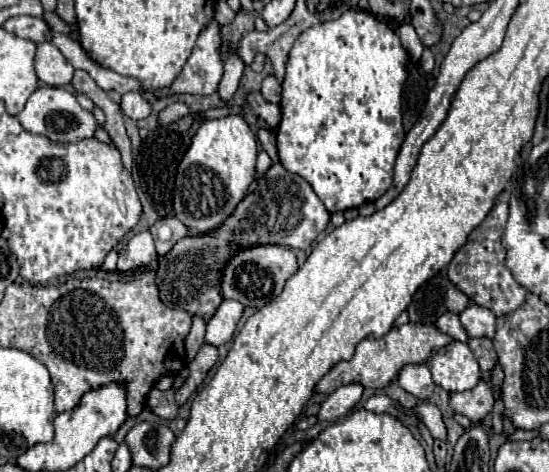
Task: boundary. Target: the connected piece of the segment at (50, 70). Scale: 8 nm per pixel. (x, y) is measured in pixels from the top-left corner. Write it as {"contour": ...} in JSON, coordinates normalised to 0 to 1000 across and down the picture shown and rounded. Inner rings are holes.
{"contour":[[[77,89],[66,97],[62,144],[69,165],[87,182],[120,182],[135,157],[135,140],[102,97],[95,97],[95,89]]]}

